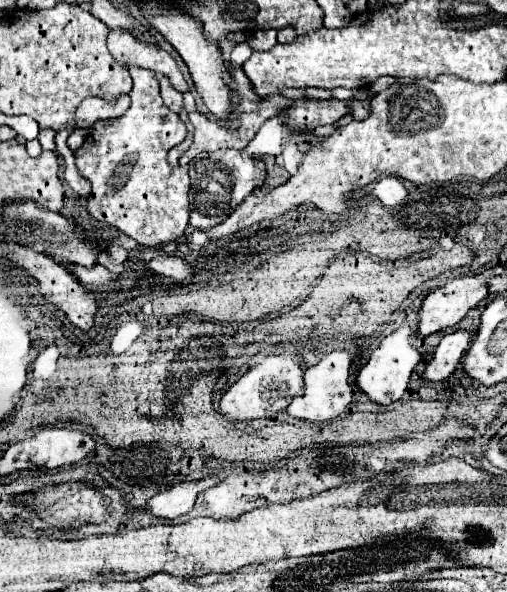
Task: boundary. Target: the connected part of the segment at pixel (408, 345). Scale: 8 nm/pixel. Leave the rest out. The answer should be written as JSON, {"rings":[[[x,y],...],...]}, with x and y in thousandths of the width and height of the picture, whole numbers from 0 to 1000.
{"rings":[[[789,549],[769,566],[761,566],[750,576],[750,583],[734,593],[726,613],[710,623],[702,647],[734,677],[750,684],[765,684],[773,677],[785,677],[801,664],[809,633],[828,610],[832,610],[832,593],[824,576],[817,573],[817,559],[805,549]]]}

